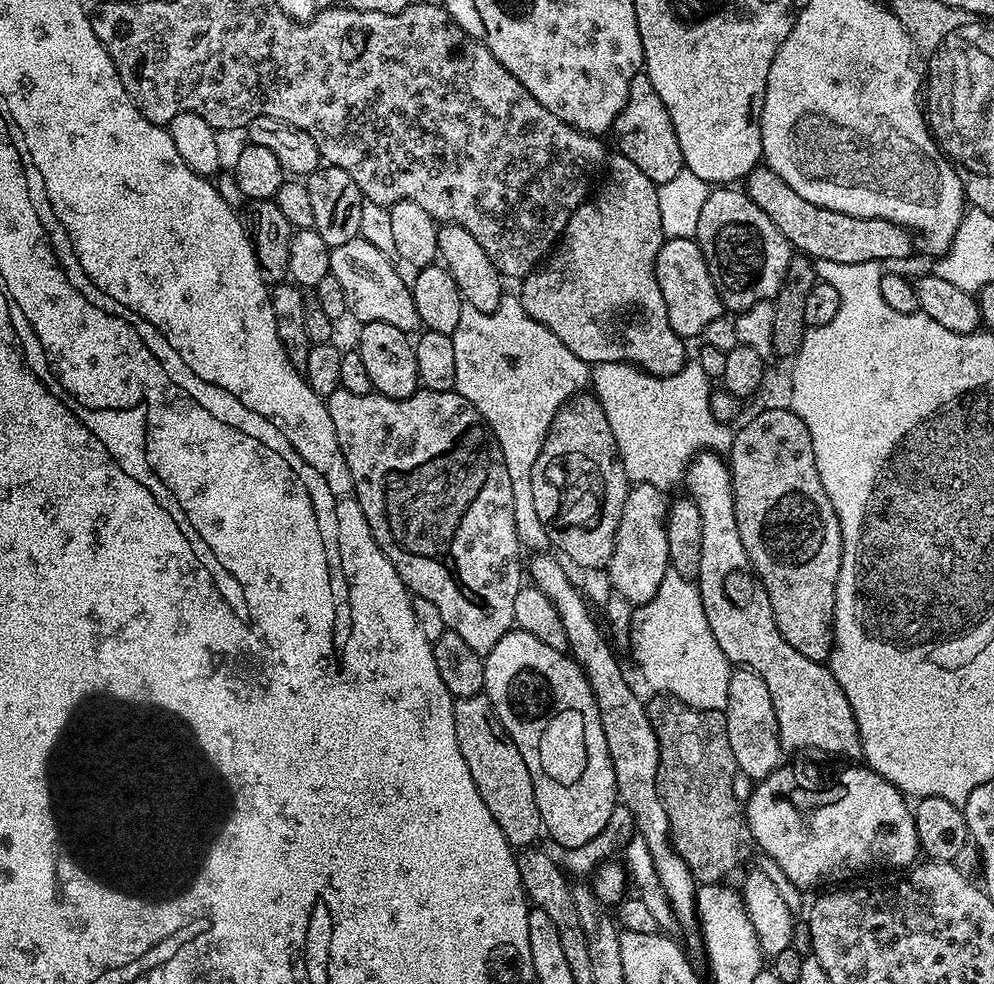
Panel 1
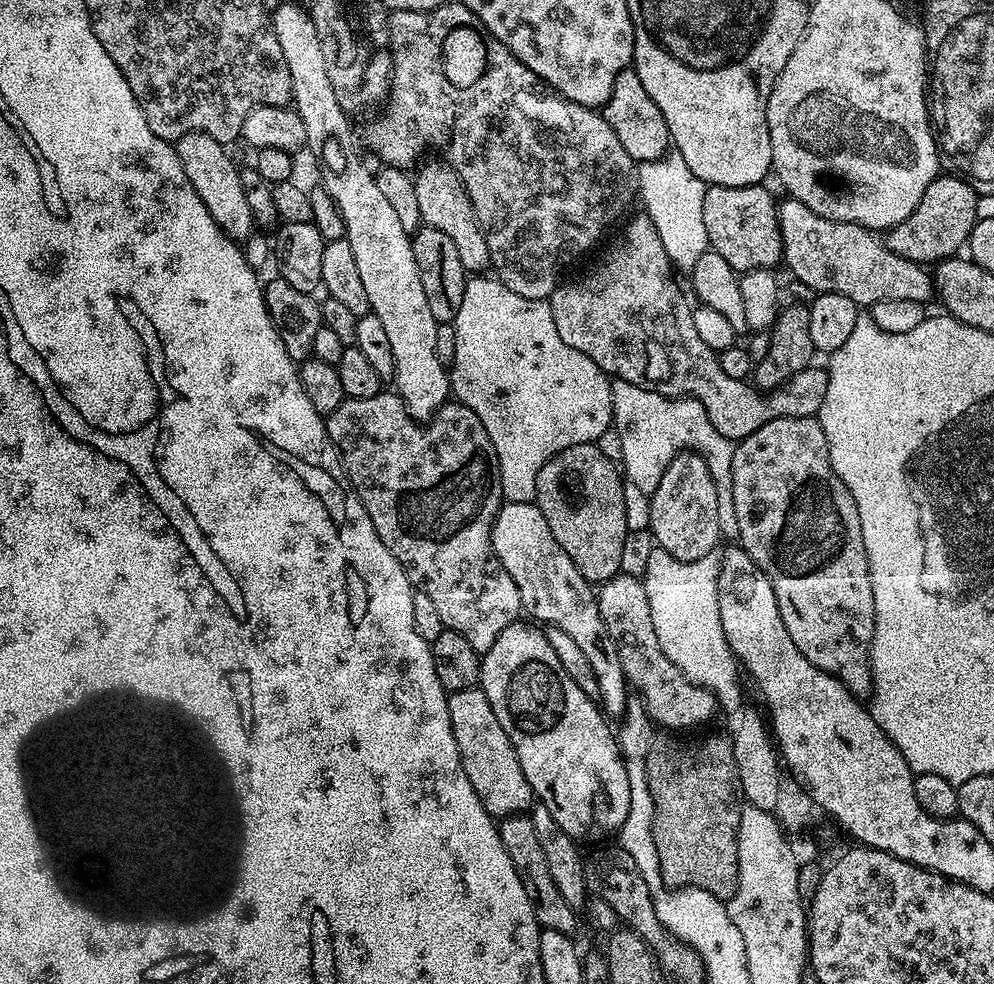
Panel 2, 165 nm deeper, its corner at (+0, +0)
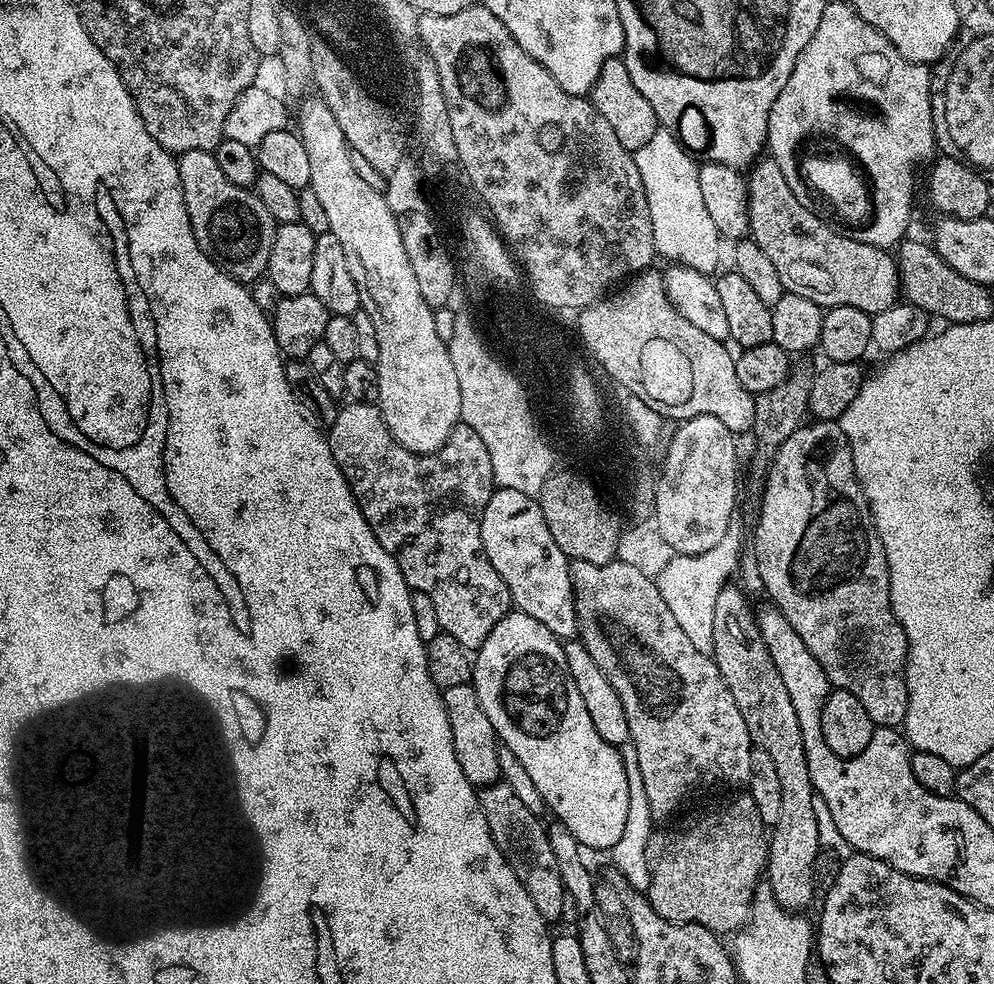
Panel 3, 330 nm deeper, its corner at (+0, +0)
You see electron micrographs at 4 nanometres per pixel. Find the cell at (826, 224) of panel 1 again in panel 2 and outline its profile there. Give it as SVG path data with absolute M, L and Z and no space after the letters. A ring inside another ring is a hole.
M937 175L936 180L926 186L926 194L922 194L916 209L901 224L896 224L886 232L888 248L915 264L935 266L941 260L953 259L959 253L956 251L959 248L961 251L967 245L968 236L978 219L978 192L971 188L973 185L959 175L944 175Z

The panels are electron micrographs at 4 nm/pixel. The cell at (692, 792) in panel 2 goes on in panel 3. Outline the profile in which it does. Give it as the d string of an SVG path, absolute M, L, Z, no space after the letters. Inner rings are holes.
M737 792L740 793L725 804L694 817L685 828L664 828L648 835L646 862L650 866L650 882L646 885L646 895L662 918L675 924L701 924L717 934L735 934L748 923L752 895L768 863L769 837L750 792Z

